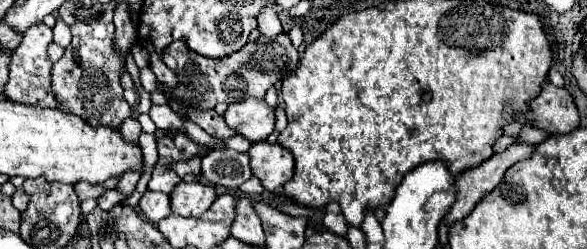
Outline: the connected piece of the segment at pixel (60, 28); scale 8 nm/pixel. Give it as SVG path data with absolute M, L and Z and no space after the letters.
M57 20L55 28L53 28L53 42L59 44L61 48L65 48L71 42L71 32L63 20Z

